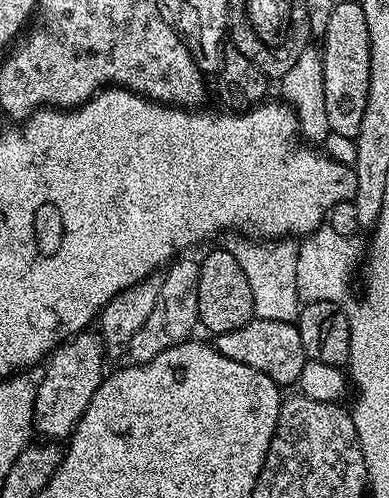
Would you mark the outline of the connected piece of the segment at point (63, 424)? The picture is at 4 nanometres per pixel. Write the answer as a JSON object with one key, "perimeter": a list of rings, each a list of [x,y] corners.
{"perimeter":[[[91,328],[75,334],[51,351],[42,367],[42,370],[44,369],[43,379],[38,379],[35,387],[34,429],[38,433],[40,430],[43,433],[40,435],[44,439],[70,439],[71,433],[85,412],[85,408],[89,408],[97,388],[103,383],[105,377],[103,358],[105,359],[103,339]]]}

